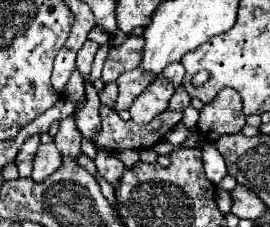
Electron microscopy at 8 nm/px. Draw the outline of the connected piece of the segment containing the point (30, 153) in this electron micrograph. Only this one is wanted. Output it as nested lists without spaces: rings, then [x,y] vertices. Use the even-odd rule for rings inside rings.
[[[36,134],[30,136],[30,138],[22,144],[22,148],[20,148],[20,152],[18,152],[18,158],[16,158],[16,166],[18,166],[18,170],[20,170],[20,176],[30,176],[30,172],[32,172],[32,160],[34,160],[34,156],[36,156],[38,146],[40,146],[40,138],[38,138]]]

